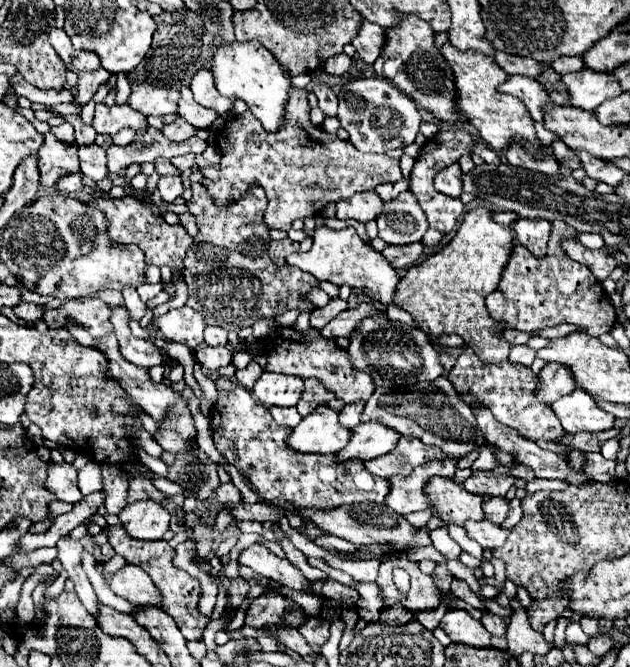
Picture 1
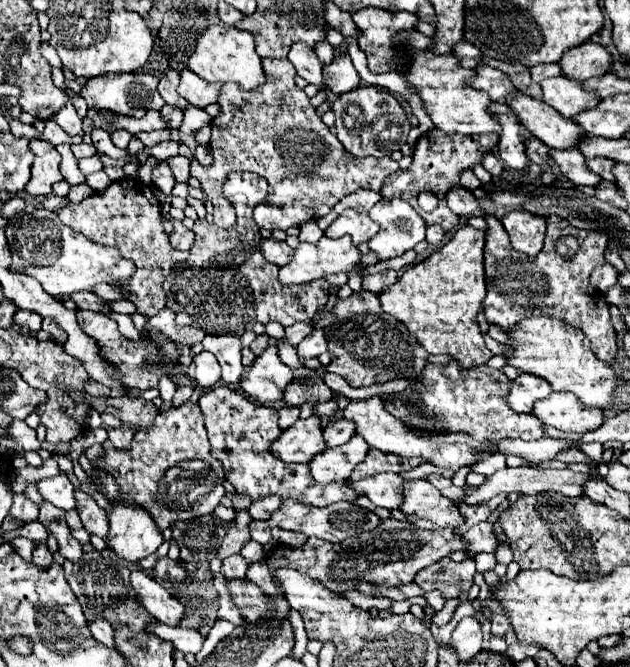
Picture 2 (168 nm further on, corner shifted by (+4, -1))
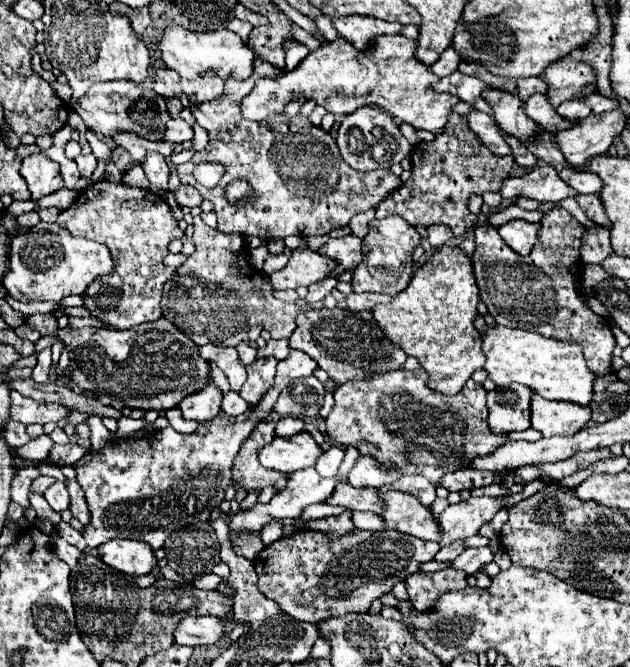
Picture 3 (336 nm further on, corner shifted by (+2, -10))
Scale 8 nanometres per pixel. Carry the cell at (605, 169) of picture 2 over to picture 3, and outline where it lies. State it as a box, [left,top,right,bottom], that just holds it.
[561,169,603,193]

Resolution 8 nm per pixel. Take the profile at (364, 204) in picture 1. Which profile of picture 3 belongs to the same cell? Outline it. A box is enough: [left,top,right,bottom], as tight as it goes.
[319,233,363,275]

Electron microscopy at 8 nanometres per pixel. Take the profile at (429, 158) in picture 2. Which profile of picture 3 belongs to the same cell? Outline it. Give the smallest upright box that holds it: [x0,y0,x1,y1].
[377,113,513,237]

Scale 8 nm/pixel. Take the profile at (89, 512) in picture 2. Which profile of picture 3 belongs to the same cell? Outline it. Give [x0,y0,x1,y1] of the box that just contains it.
[67,481,89,525]

